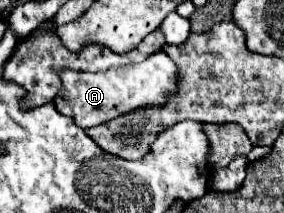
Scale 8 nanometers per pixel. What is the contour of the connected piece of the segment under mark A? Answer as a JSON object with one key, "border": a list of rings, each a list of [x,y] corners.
{"border":[[[163,52],[151,54],[145,62],[129,64],[129,66],[113,66],[113,70],[105,72],[79,72],[65,68],[61,70],[61,90],[57,92],[53,104],[55,108],[73,118],[77,126],[83,130],[99,126],[111,118],[127,114],[141,106],[159,106],[167,100],[167,92],[177,90],[177,66],[173,60]]]}

